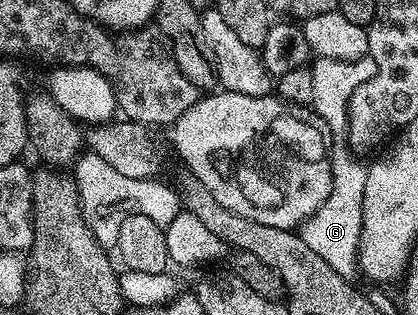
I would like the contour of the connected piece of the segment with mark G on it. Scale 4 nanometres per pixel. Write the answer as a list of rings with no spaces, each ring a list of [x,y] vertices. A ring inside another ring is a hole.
[[[371,57],[354,61],[334,61],[333,59],[313,58],[310,63],[314,77],[314,97],[310,104],[311,110],[326,121],[332,134],[332,189],[328,200],[319,210],[304,221],[298,234],[334,273],[349,281],[358,275],[358,256],[360,253],[360,234],[362,233],[362,201],[366,193],[366,173],[368,168],[365,160],[352,159],[354,147],[348,137],[348,102],[358,85],[370,81],[376,76],[376,66]]]

